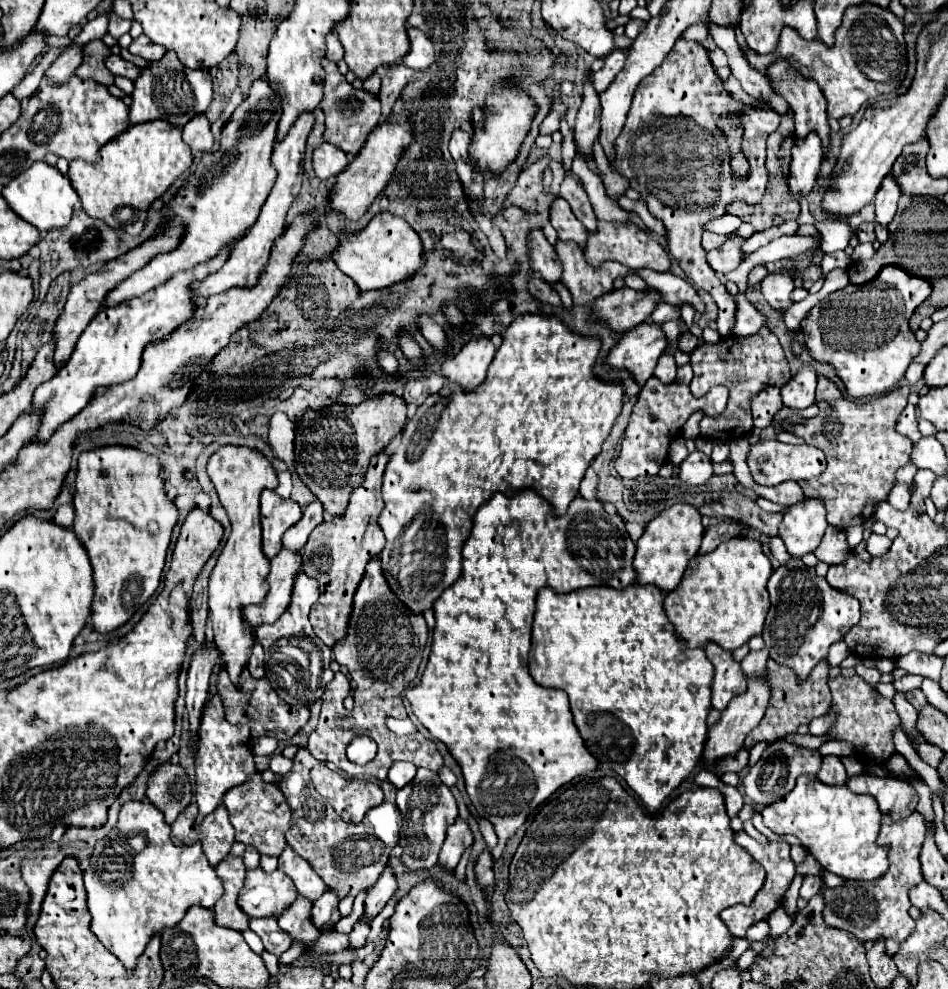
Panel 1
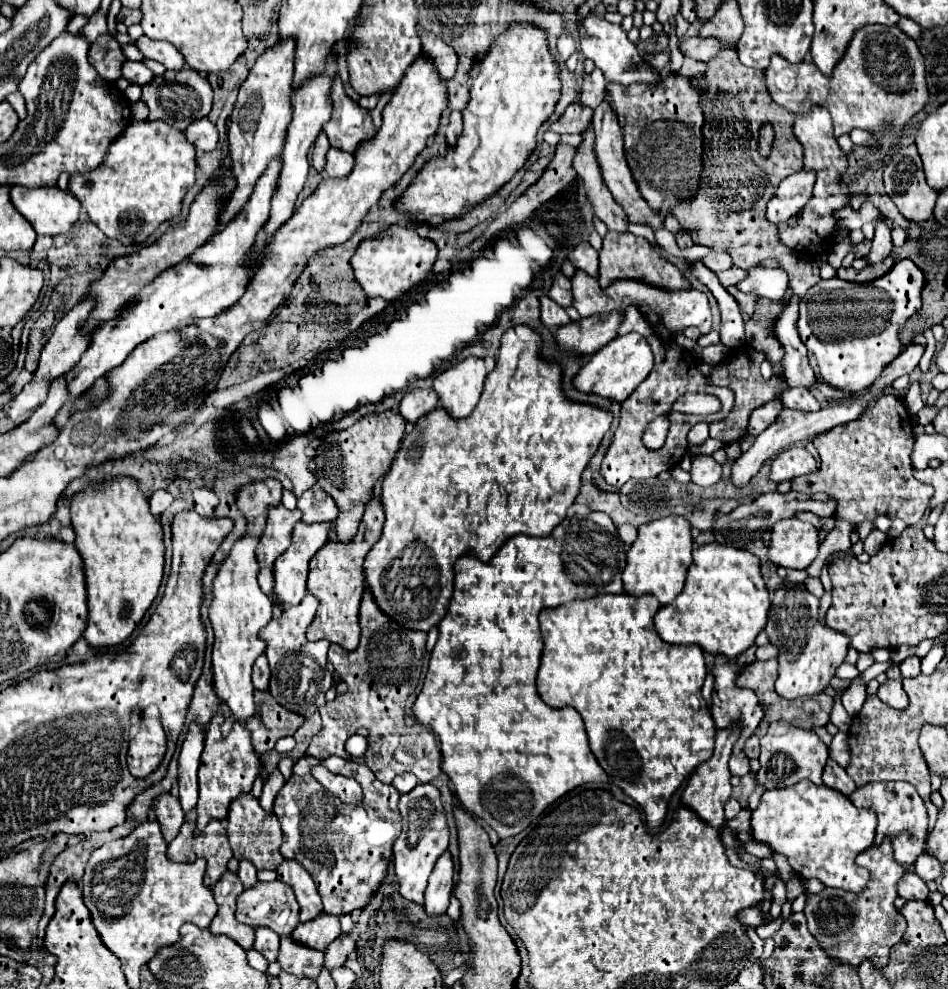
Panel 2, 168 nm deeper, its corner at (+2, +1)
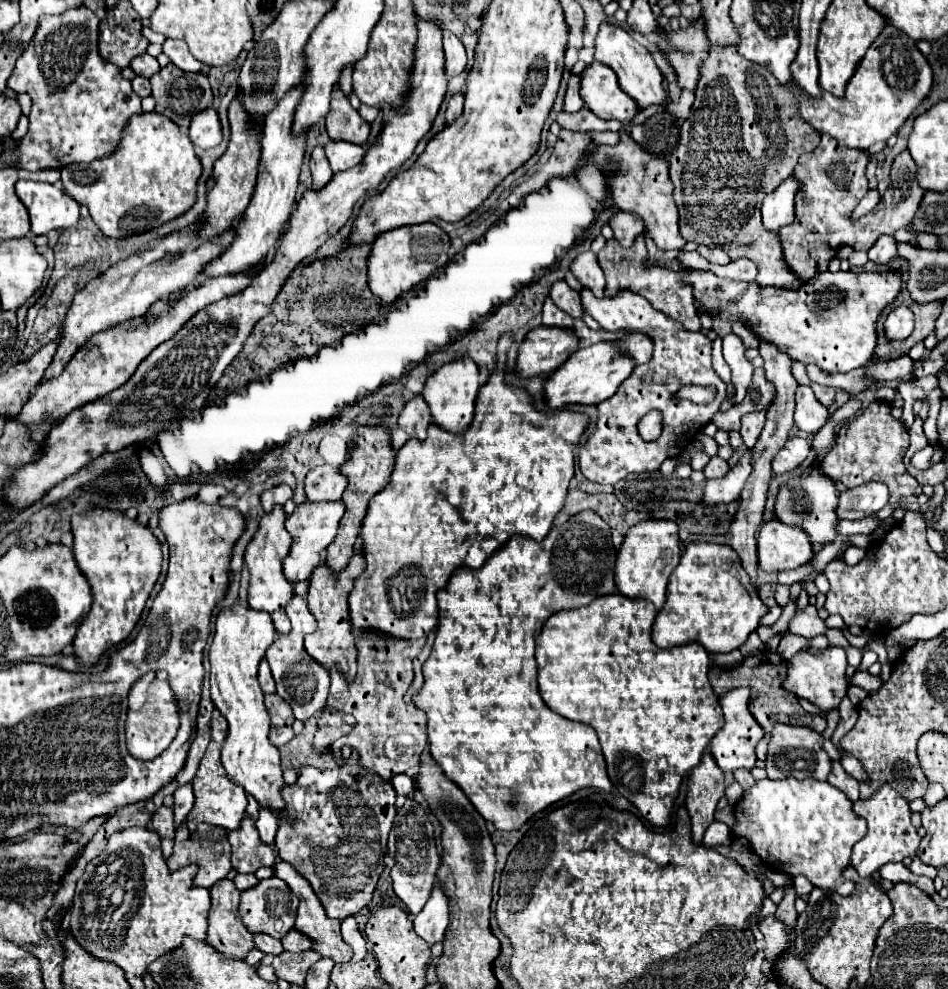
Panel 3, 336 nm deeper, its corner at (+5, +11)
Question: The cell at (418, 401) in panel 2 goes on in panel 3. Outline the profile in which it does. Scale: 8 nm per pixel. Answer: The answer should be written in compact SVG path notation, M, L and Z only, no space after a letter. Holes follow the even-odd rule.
M423 395L413 397L411 401L405 403L405 407L399 413L399 425L407 429L409 437L417 437L417 439L425 439L427 435L427 425L431 423L431 415L429 415L429 405L425 403Z

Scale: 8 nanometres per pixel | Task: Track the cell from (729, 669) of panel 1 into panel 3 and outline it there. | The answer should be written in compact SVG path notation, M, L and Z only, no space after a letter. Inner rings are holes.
M749 687L729 689L719 695L719 705L723 709L725 721L723 721L723 727L715 733L715 737L711 741L711 753L723 771L735 771L739 767L743 767L743 769L755 767L755 761L757 761L755 745L763 737L763 729L761 729L761 725L757 725L757 721L753 719L751 711L749 711L749 699L751 699Z

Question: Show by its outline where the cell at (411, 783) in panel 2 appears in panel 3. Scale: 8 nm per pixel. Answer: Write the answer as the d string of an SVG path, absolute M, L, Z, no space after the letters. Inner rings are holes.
M401 773L401 775L395 775L391 779L391 785L395 787L397 795L407 795L413 791L413 779L407 775L407 773Z

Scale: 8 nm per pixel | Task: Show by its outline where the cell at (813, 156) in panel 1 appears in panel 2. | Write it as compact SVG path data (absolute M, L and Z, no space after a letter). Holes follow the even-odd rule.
M804 169L786 177L780 183L776 195L768 201L768 213L766 213L768 221L778 225L778 223L786 223L790 217L798 215L812 197L814 181L816 181L816 175L812 171L804 171Z

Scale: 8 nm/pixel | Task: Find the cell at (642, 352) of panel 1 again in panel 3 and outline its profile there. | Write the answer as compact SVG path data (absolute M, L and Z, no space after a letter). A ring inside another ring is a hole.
M601 341L597 345L577 349L557 371L551 373L549 381L545 383L545 397L547 403L557 409L565 403L583 403L583 405L599 405L601 401L613 397L617 387L633 373L635 359L629 353L621 351L617 341Z

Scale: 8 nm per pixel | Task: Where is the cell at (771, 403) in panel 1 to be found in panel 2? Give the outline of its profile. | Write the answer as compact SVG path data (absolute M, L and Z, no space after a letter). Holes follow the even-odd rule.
M770 401L768 405L762 405L760 409L756 409L748 421L748 435L758 437L764 429L768 429L776 421L780 411L782 411L782 405L776 405L776 401Z

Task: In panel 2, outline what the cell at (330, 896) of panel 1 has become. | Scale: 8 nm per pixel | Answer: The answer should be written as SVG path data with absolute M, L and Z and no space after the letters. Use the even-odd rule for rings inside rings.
M322 913L316 921L300 923L294 929L292 939L294 941L300 939L300 945L304 945L304 947L312 947L312 949L324 951L328 947L328 943L338 939L340 935L341 927L338 917L328 915L328 913Z

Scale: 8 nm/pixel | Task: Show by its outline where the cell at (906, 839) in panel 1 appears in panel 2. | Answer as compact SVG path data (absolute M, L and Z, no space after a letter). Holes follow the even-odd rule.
M888 841L858 855L856 865L866 867L870 873L870 881L864 893L848 893L842 889L826 887L818 895L808 895L804 915L808 919L808 931L830 959L850 967L858 967L864 959L870 959L876 969L882 969L888 965L888 953L892 945L900 941L906 929L904 917L900 917L894 907L894 899L898 897L896 881L900 881L906 869L896 865L892 857L892 845L888 845Z

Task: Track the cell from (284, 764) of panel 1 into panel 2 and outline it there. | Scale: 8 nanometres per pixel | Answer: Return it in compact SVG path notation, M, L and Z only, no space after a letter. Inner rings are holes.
M274 771L268 781L264 783L264 791L262 791L262 797L260 797L260 805L266 807L268 813L272 813L272 805L274 805L274 799L278 795L278 791L282 789L284 785L284 779L282 779L282 773L280 771Z

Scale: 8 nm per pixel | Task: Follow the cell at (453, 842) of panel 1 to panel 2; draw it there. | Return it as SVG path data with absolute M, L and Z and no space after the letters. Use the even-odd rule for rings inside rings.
M446 851L440 861L436 863L430 879L428 879L428 887L426 887L426 913L428 915L444 915L446 909L450 907L450 895L454 889L454 869L452 869L452 857Z

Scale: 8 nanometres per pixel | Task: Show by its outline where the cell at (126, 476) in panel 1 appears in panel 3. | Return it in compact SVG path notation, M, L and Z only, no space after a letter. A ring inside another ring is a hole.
M95 507L95 509L89 509L87 513L73 515L71 525L73 525L73 537L75 537L75 545L73 545L75 561L79 569L83 571L83 575L87 577L87 583L91 585L91 593L93 593L91 611L81 621L73 647L81 663L93 665L109 647L127 639L133 627L137 625L141 611L145 607L145 601L149 599L149 593L153 591L153 585L157 583L161 573L161 545L147 525L141 525L137 519L127 517L125 511L109 511L109 509Z

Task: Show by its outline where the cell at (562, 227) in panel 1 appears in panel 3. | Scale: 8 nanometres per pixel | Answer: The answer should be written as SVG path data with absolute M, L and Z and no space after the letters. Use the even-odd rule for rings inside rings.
M585 251L585 253L577 255L571 263L571 271L581 281L581 285L585 285L593 291L595 297L603 297L605 279L603 279L603 271L597 263L597 255L593 251Z

